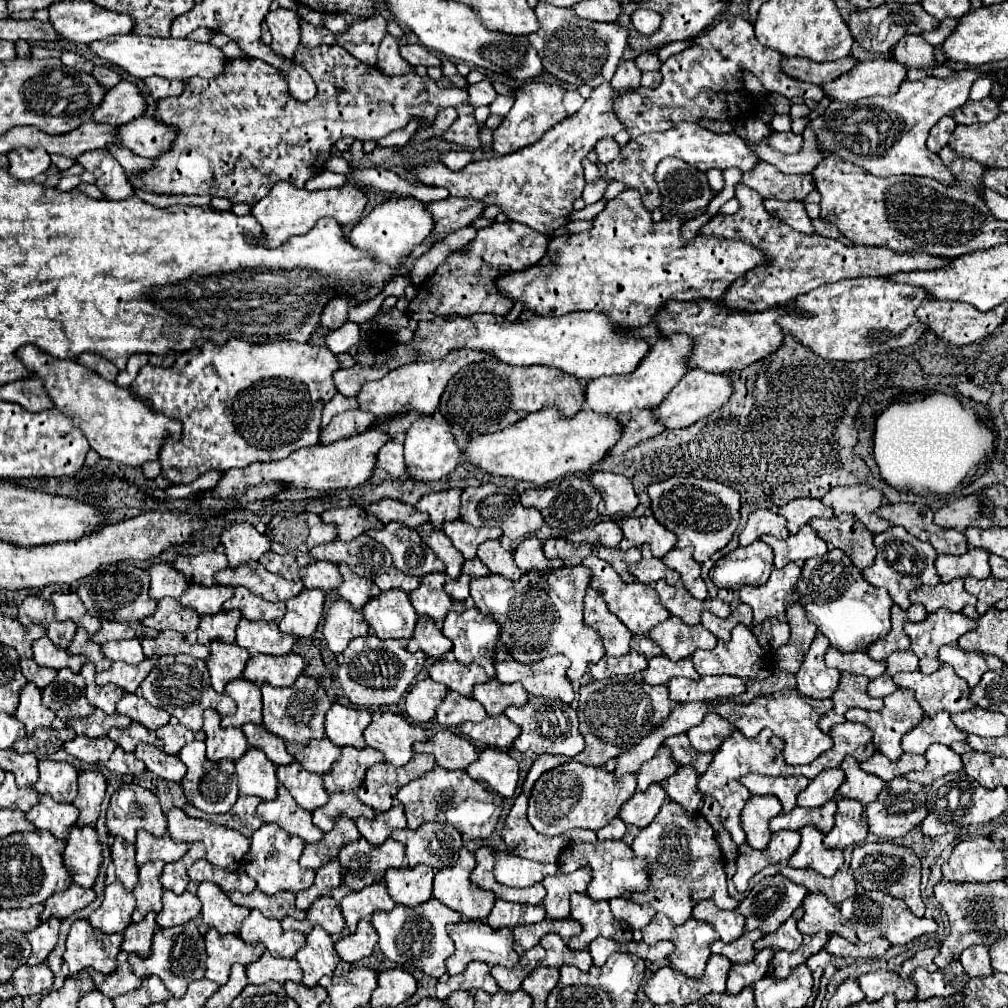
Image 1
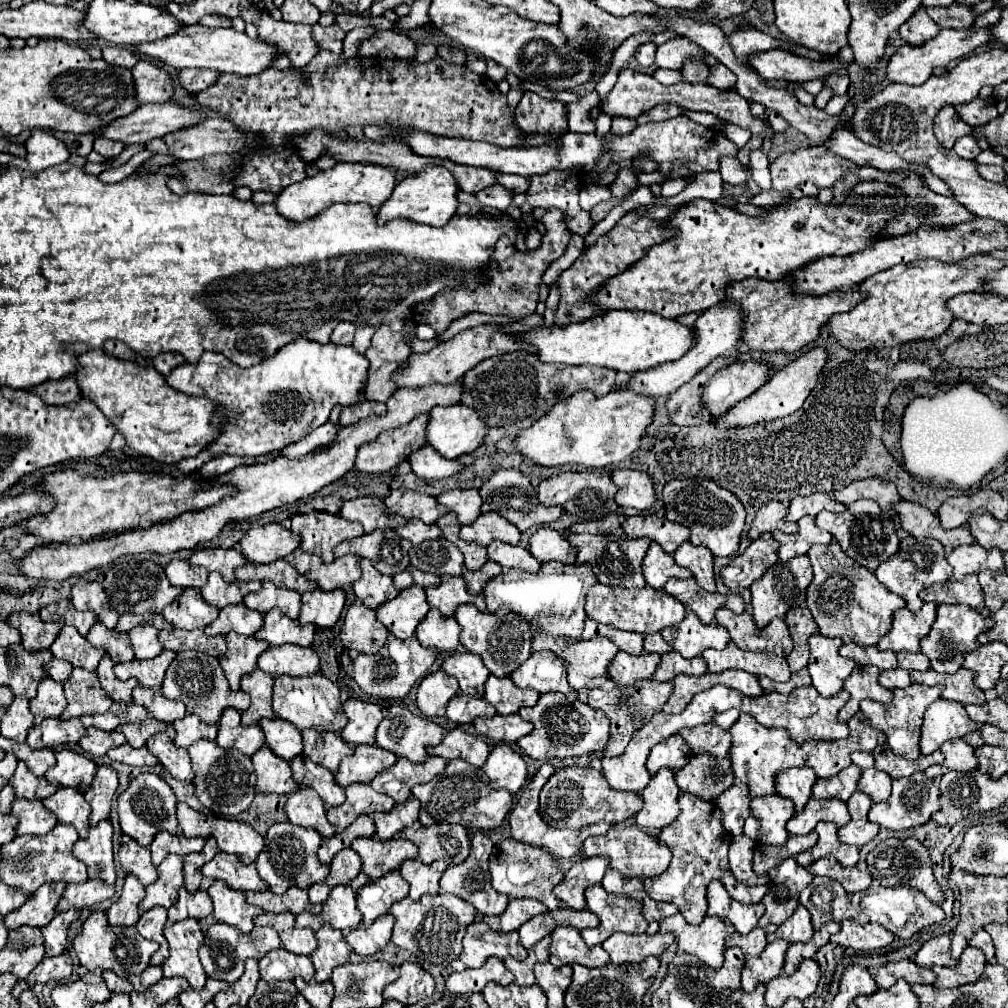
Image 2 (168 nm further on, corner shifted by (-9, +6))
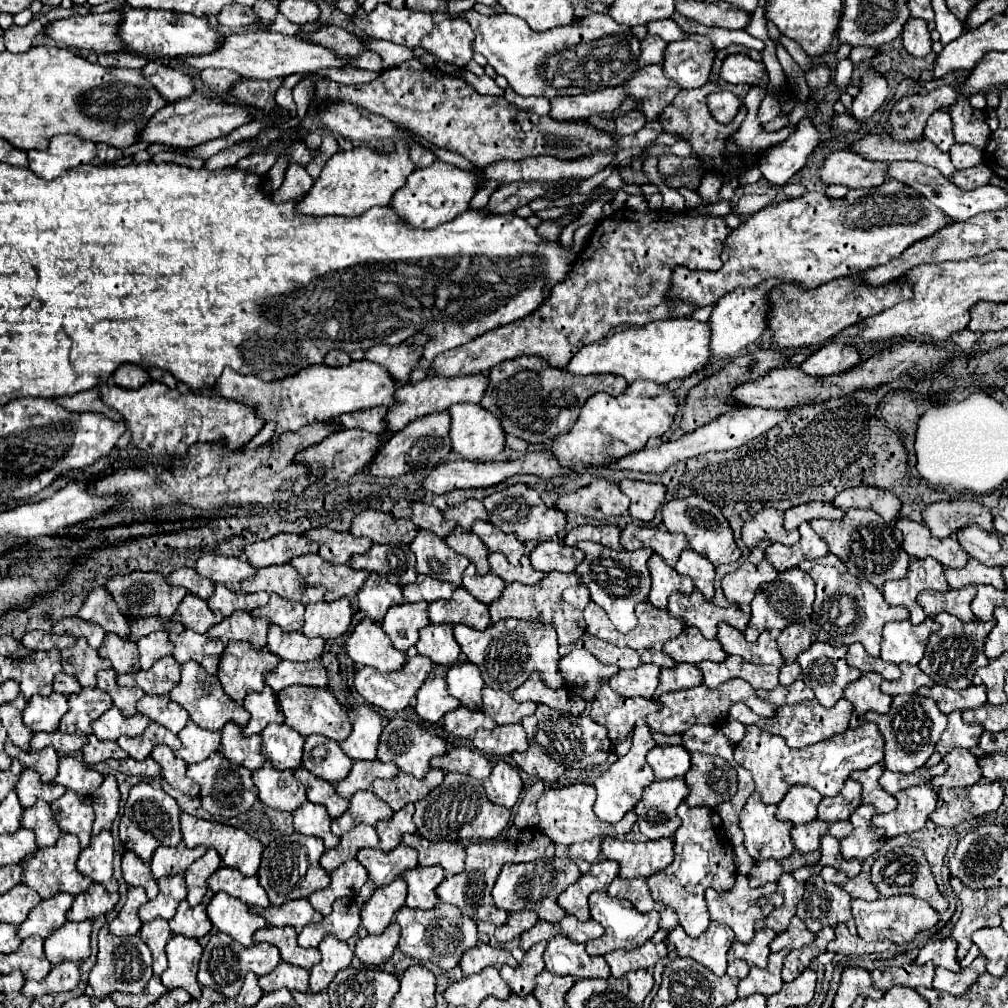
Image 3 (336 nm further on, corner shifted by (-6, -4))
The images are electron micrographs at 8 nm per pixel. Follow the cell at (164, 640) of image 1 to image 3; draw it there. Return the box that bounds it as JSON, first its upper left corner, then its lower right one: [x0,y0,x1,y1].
[170,630,224,674]

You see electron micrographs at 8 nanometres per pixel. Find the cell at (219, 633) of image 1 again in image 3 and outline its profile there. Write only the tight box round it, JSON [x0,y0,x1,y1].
[206,612,270,650]

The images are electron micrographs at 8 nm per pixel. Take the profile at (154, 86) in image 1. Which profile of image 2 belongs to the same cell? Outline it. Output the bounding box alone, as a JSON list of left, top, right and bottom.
[179,68,219,94]

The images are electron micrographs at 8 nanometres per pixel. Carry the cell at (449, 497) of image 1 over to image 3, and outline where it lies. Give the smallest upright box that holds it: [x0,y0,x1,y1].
[444,500,488,532]

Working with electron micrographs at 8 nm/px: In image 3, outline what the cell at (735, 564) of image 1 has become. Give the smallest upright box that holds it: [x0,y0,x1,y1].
[722,540,778,606]

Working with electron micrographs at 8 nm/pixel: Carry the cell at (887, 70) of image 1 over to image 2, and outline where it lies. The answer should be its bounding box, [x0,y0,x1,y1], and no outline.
[885,26,993,84]

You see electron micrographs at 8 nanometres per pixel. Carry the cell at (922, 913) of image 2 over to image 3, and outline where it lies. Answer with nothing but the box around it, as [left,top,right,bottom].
[852,896,938,944]

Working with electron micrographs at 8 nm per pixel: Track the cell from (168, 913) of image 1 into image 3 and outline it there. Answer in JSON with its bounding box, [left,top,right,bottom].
[168,900,212,938]

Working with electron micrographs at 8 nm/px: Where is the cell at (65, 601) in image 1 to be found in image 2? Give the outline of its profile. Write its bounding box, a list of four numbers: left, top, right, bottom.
[71,580,119,628]

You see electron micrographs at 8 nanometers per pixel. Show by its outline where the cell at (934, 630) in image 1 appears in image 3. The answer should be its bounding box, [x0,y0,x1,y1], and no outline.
[920,614,994,688]

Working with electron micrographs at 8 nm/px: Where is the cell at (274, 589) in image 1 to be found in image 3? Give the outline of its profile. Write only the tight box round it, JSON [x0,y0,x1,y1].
[242,566,326,604]

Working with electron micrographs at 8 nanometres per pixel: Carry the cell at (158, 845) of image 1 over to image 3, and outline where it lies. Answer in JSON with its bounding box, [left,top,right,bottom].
[150,844,206,880]

